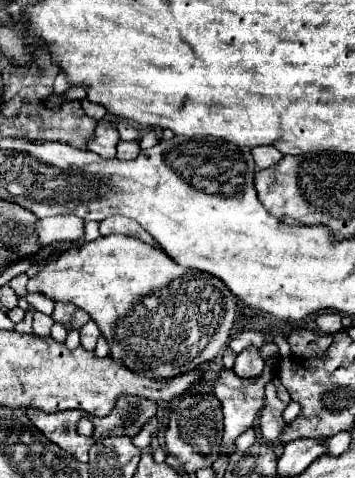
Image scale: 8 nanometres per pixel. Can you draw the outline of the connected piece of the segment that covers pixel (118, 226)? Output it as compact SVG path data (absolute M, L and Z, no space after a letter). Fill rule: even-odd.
M110 216L106 220L100 222L100 234L102 236L108 236L108 234L126 234L126 236L134 236L150 246L156 246L154 238L138 224L134 222L132 218L126 218L126 216Z

